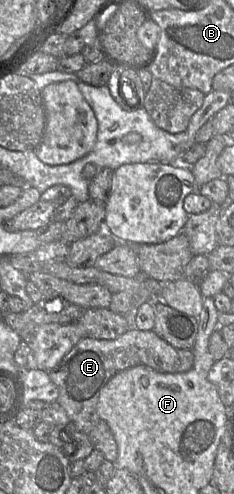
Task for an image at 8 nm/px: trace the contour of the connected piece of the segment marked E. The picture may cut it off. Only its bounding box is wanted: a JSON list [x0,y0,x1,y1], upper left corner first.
[49,327,194,463]

